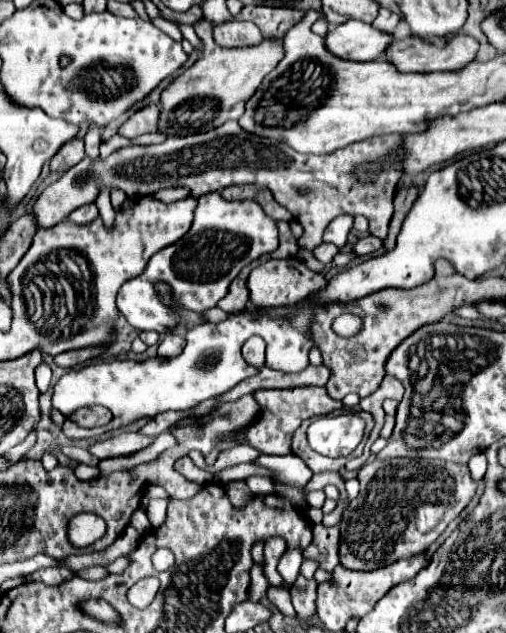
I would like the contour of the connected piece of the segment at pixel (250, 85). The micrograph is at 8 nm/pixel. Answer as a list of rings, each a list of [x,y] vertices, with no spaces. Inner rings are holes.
[[[202,19],[198,25],[204,25],[204,29],[198,31],[198,35],[202,37],[202,43],[204,43],[200,59],[192,67],[188,67],[186,71],[182,71],[178,77],[174,77],[172,83],[160,95],[160,109],[162,111],[158,117],[158,133],[166,135],[166,137],[168,135],[196,135],[202,131],[210,131],[228,119],[238,119],[244,113],[244,103],[254,95],[254,91],[258,89],[262,79],[282,59],[282,41],[266,41],[264,39],[264,43],[260,43],[256,47],[224,49],[224,47],[218,47],[212,39],[212,29],[208,27],[208,25],[212,25],[210,21]]]

